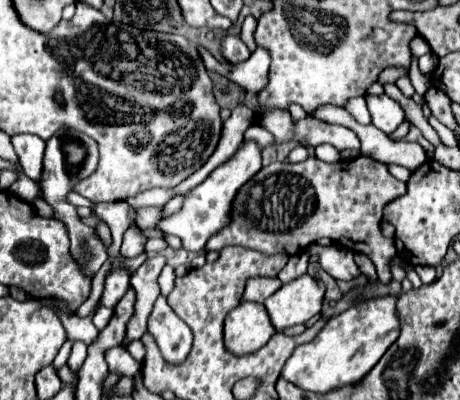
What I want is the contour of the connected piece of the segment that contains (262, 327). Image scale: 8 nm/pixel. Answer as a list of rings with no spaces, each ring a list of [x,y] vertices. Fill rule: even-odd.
[[[242,302],[226,316],[224,322],[224,344],[236,356],[260,350],[274,334],[276,328],[262,304]]]

